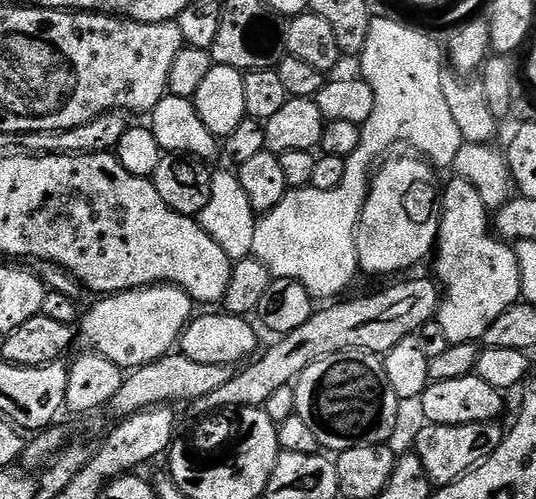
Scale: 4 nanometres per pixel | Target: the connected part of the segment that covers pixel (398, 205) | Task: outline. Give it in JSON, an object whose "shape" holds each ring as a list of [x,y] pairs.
{"shape":[[[415,155],[410,156],[392,156],[387,159],[392,161],[384,160],[374,174],[371,190],[367,192],[367,202],[359,217],[359,232],[355,243],[359,252],[359,268],[364,274],[399,273],[402,269],[411,269],[426,253],[428,256],[434,250],[439,240],[441,181],[439,185],[435,178],[436,170],[426,160]]]}

